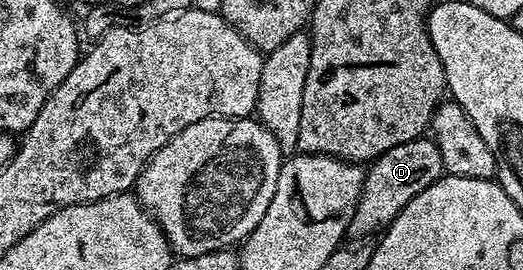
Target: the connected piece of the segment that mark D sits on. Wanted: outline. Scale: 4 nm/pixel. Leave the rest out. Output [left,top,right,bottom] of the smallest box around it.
[349,136,444,240]

